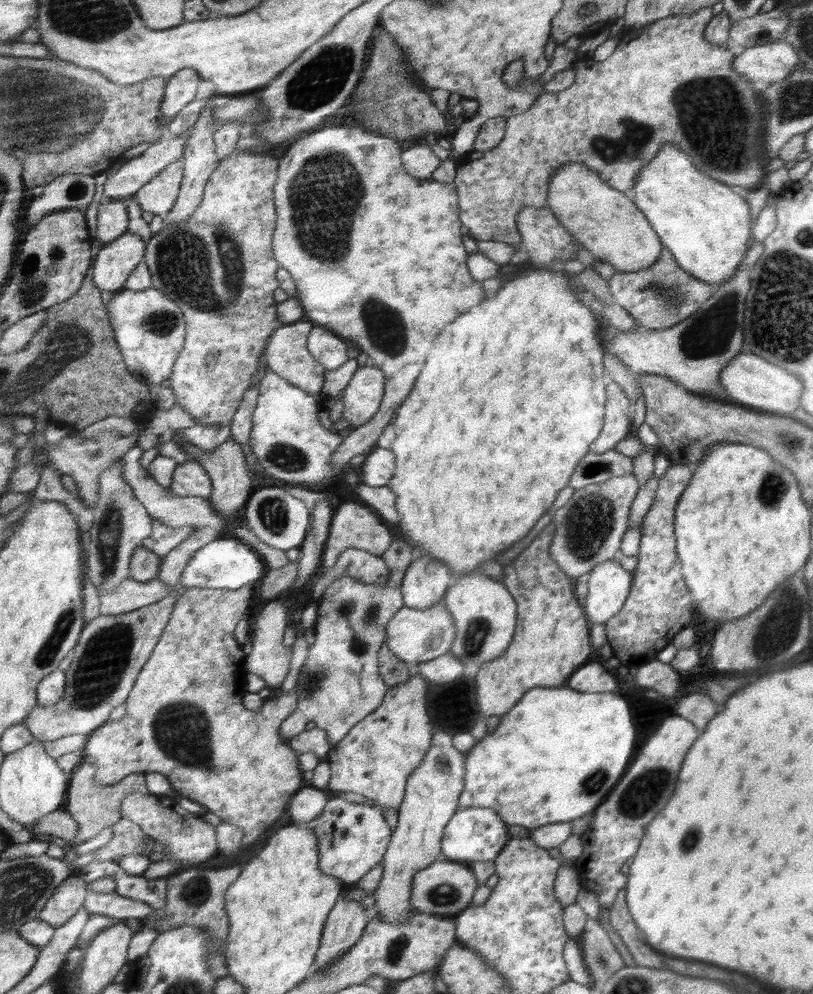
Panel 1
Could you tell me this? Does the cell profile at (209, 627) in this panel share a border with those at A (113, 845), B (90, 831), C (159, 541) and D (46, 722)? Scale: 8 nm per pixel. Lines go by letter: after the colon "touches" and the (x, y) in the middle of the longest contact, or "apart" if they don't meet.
A: touches (137, 823)
B: touches (114, 782)
C: apart
D: touches (155, 645)

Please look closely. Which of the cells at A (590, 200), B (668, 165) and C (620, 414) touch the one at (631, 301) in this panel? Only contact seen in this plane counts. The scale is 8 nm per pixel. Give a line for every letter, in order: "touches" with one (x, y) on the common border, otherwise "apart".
A: touches (642, 268)
B: touches (687, 271)
C: apart

